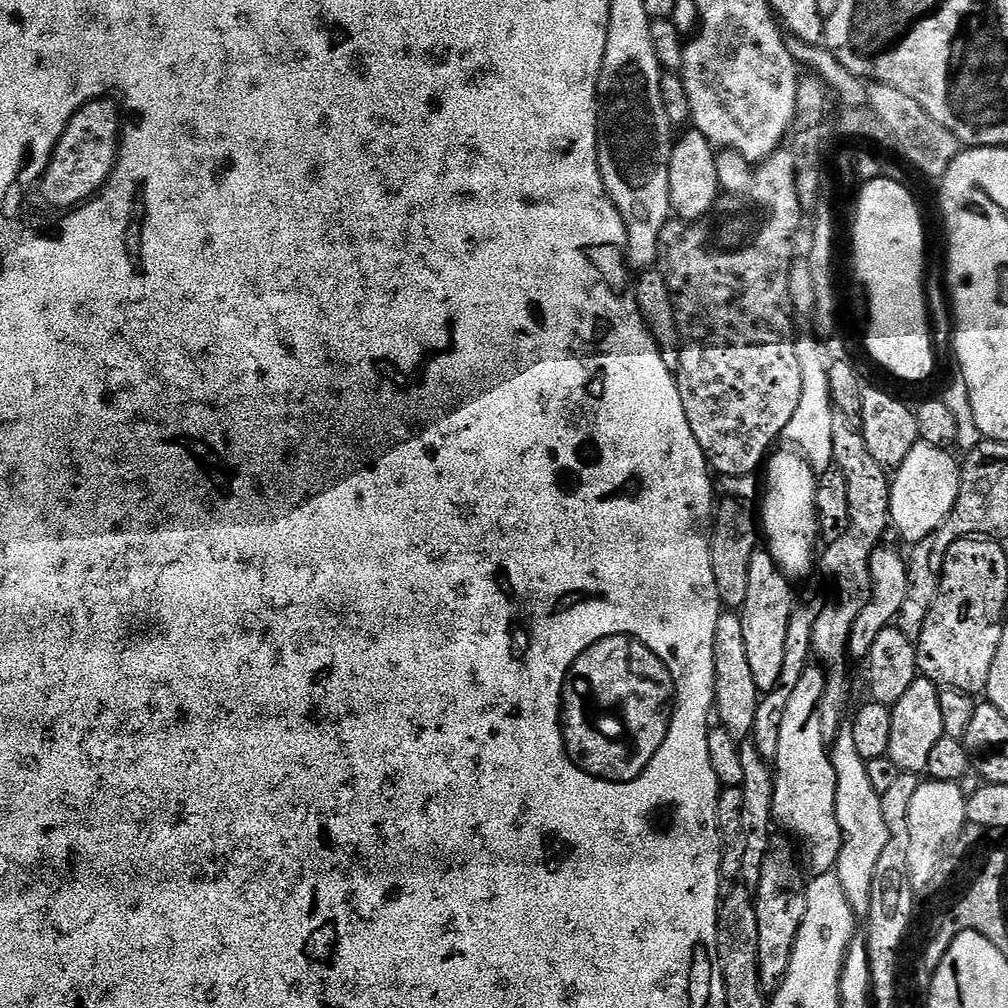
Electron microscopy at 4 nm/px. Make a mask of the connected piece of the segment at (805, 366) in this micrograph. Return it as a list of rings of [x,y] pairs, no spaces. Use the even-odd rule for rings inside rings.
[[[801,335],[796,341],[798,362],[802,366],[802,402],[798,402],[798,410],[794,410],[794,418],[790,418],[790,426],[786,426],[783,434],[791,447],[812,463],[818,474],[823,474],[834,464],[834,414],[837,409],[830,394],[830,378],[828,377],[829,357],[824,357],[825,346],[815,335]]]

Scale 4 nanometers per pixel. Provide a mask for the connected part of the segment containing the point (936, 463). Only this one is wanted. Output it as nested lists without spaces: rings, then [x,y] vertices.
[[[923,442],[914,446],[906,456],[906,462],[895,469],[891,477],[890,494],[891,527],[900,531],[900,536],[909,545],[917,544],[922,538],[934,534],[942,522],[948,520],[962,491],[962,468],[952,457],[951,451],[930,446]]]

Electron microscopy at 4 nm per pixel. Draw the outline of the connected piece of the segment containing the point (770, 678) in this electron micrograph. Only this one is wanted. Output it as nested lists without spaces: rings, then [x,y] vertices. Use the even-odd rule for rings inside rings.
[[[758,550],[750,558],[750,583],[746,602],[738,609],[742,618],[742,635],[746,641],[746,659],[750,661],[750,671],[754,686],[761,694],[774,690],[778,678],[782,678],[782,658],[786,655],[786,630],[794,611],[792,604],[793,581],[774,562],[766,550]]]

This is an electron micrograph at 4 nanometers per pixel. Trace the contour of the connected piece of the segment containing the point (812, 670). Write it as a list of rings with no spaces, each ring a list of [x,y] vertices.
[[[810,666],[802,674],[798,687],[790,694],[790,703],[782,718],[778,754],[774,761],[776,785],[772,815],[775,823],[780,823],[785,833],[793,832],[800,839],[808,855],[808,864],[813,868],[811,871],[818,876],[835,869],[844,841],[836,817],[836,771],[829,745],[822,738],[820,703],[827,681],[827,675],[816,666]]]

